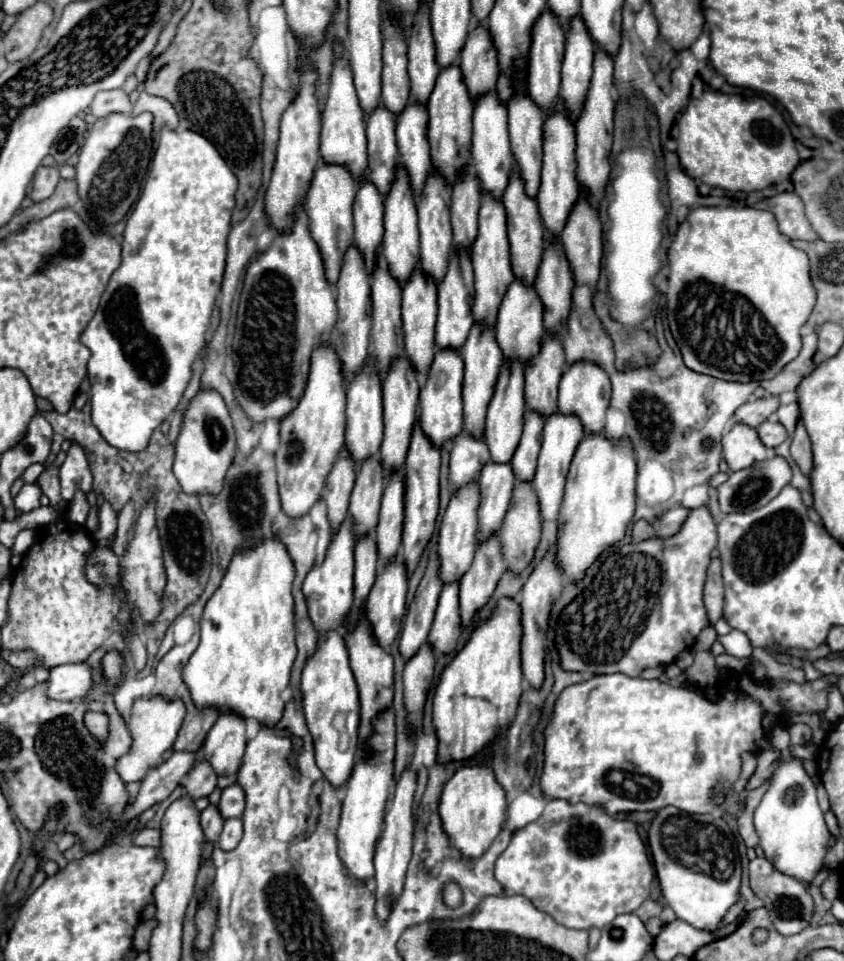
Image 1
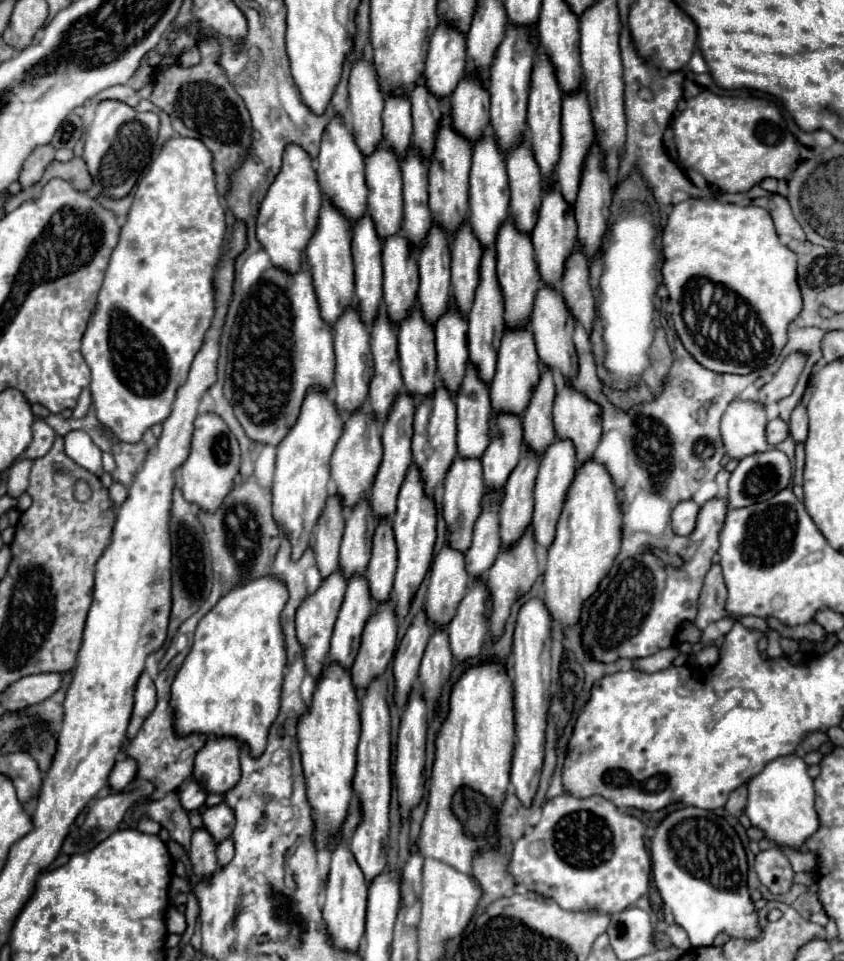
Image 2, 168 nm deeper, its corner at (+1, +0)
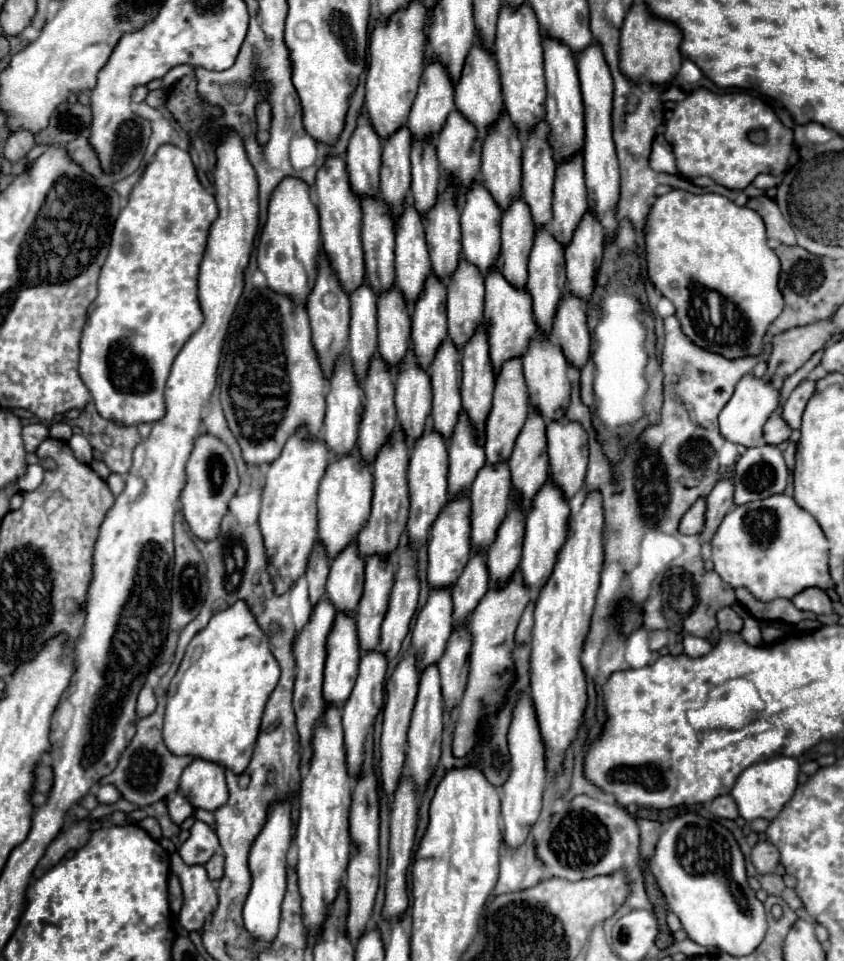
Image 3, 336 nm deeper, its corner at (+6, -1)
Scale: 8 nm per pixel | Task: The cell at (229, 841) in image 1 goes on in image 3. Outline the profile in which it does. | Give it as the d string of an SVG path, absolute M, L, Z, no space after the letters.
M214 855L208 863L206 863L206 871L210 879L220 879L224 875L224 857L222 855Z

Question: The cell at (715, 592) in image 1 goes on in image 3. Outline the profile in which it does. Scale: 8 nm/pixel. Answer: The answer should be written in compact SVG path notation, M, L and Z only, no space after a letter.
M706 571L698 583L698 603L684 619L684 631L696 637L710 637L716 627L716 613L736 603L734 591L720 579L716 571Z

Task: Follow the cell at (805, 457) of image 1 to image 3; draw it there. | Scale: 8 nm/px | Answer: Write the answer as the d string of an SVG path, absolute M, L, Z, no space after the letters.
M804 381L800 383L792 395L788 397L786 405L784 405L784 411L782 411L782 419L792 427L792 429L800 429L800 421L802 421L802 413L804 413L804 407L808 403L808 399L812 397L814 393L814 387L816 383L814 381Z

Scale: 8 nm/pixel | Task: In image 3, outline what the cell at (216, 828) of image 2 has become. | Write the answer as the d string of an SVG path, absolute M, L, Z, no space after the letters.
M196 821L190 829L188 841L180 847L180 857L186 865L204 865L220 847L218 835L214 835L214 827L204 821Z

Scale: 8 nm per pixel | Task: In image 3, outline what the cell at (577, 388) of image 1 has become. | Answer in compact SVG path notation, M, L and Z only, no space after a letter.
M550 421L546 435L552 479L572 499L586 477L588 435L578 421Z

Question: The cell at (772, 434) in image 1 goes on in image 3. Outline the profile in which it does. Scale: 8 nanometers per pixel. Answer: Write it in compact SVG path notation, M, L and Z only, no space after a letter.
M776 413L764 425L764 441L770 443L770 445L780 445L782 441L788 441L790 439L790 433L792 433L792 429Z

